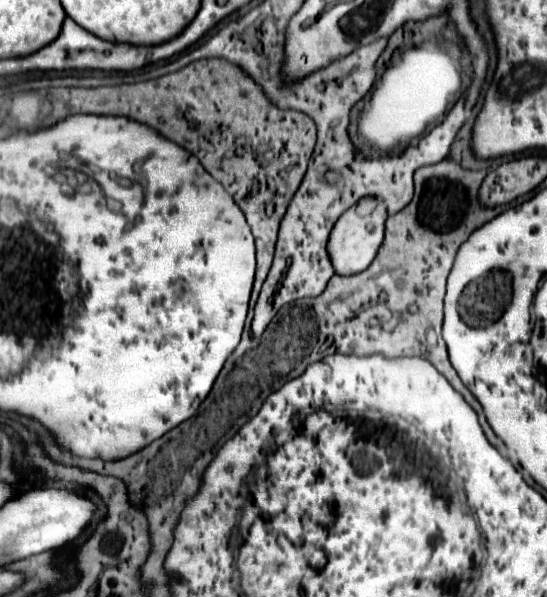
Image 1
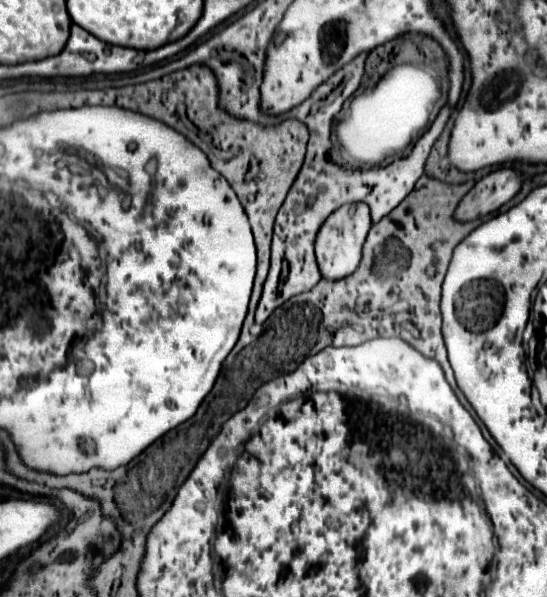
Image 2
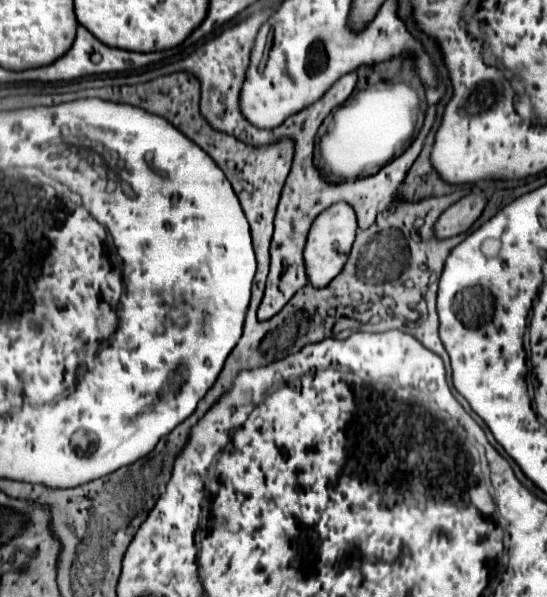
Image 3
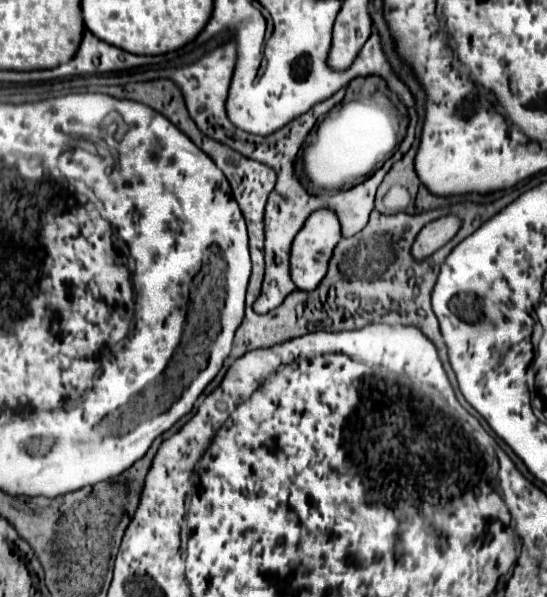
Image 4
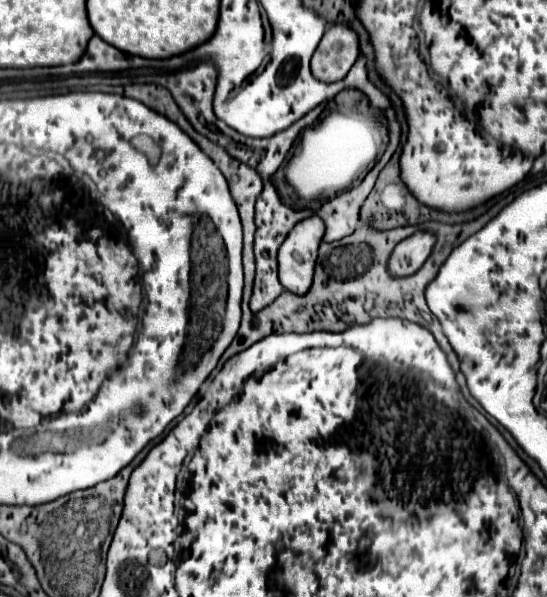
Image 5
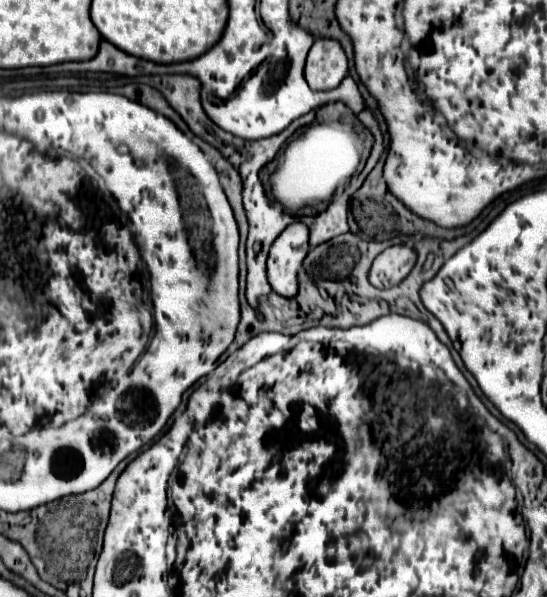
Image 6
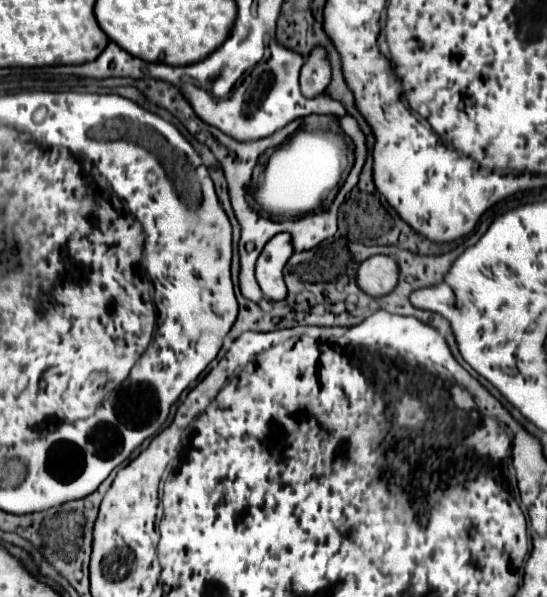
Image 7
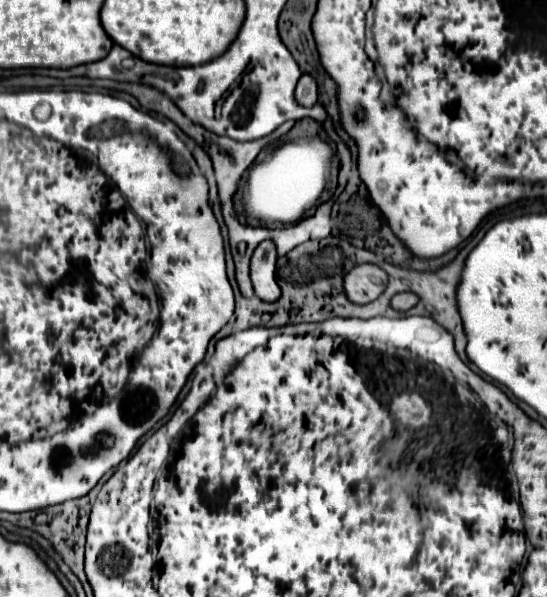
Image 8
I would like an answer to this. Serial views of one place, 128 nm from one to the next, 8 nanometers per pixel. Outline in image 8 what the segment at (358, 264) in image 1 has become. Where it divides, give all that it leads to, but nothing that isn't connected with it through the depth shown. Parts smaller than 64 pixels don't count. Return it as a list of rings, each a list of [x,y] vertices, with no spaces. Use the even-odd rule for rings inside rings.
[[[264,240],[252,254],[250,280],[260,300],[276,302],[280,298],[280,288],[276,284],[276,248],[270,240]]]

